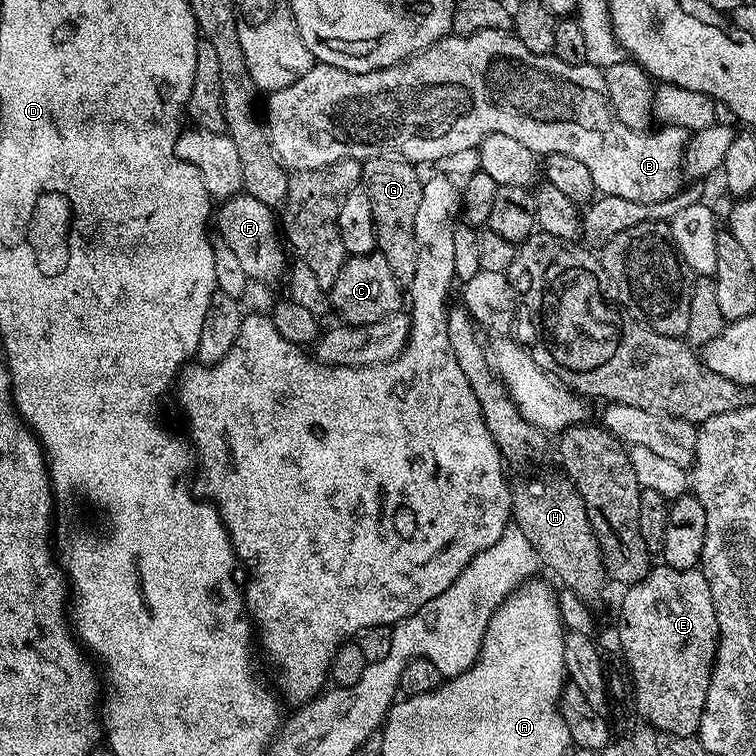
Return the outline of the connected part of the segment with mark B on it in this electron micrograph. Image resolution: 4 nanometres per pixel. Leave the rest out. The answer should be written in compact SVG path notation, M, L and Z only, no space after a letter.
M482 28L469 36L449 34L382 70L351 72L316 62L298 82L271 93L267 100L266 131L272 153L292 172L314 170L339 160L363 162L379 156L394 156L420 166L423 160L459 157L490 134L506 134L531 152L557 152L578 158L590 170L597 193L653 206L681 191L682 161L690 135L689 129L673 124L646 132L630 130L608 101L601 69L587 62L571 64L551 54L534 54L511 31L502 28Z

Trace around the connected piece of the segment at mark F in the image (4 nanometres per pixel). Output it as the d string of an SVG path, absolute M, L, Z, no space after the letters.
M241 191L239 196L232 196L230 199L223 201L214 212L215 231L230 246L230 250L234 250L234 255L242 265L242 270L246 270L248 279L252 282L256 282L256 280L276 280L280 275L281 279L286 272L286 264L284 268L284 248L286 252L286 244L282 239L281 229L280 232L276 229L276 216L272 212L275 212L273 205L254 198L246 191Z

